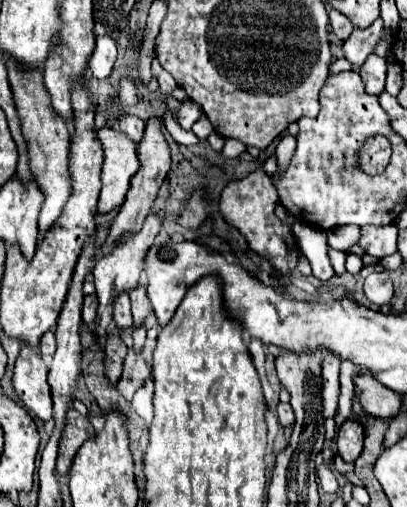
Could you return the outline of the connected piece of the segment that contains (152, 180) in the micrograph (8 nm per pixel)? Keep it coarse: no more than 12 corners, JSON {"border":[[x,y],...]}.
{"border":[[151,117],[137,145],[141,167],[133,175],[103,253],[121,235],[139,231],[171,167],[171,151]]}

